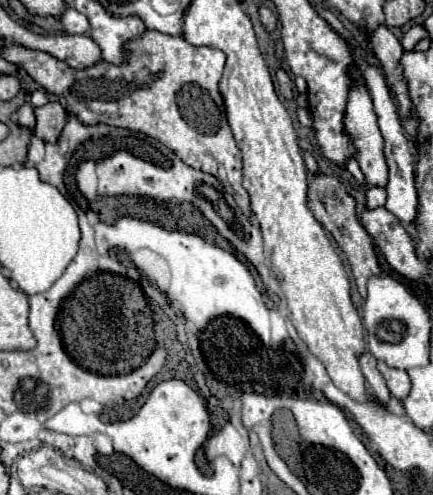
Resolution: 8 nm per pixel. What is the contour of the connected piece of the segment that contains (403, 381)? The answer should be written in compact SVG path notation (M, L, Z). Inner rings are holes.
M378 361L378 369L380 369L380 373L384 375L392 397L396 397L396 399L400 399L400 401L406 399L408 393L410 393L408 373L406 373L406 371L400 371L400 369L392 369L392 367L388 367L384 361Z

